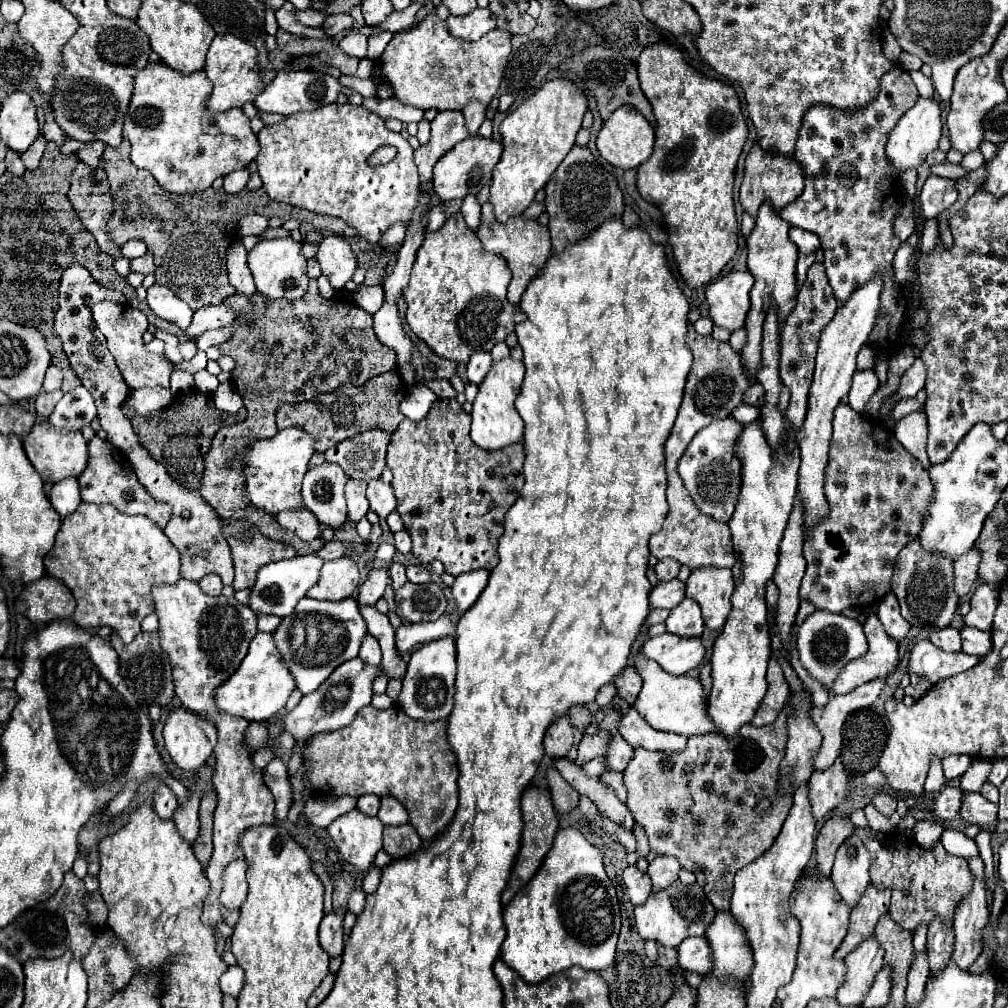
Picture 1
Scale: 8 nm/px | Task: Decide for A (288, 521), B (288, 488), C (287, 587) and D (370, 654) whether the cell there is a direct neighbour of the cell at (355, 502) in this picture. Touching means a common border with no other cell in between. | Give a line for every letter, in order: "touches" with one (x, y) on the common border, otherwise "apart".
A: apart
B: apart
C: apart
D: apart

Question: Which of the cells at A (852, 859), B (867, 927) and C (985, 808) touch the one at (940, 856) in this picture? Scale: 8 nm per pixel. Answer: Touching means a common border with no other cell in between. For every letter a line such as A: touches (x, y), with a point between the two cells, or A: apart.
A: touches (868, 855)
B: touches (890, 894)
C: apart

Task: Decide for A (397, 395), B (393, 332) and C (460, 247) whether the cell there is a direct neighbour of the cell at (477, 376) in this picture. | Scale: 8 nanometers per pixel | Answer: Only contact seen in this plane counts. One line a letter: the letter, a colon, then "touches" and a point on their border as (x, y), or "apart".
A: apart
B: apart
C: touches (476, 352)

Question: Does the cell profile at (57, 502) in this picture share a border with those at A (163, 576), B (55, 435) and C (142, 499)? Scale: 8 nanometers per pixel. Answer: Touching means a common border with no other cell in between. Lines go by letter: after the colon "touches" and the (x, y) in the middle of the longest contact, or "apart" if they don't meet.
A: touches (73, 511)
B: touches (65, 479)
C: touches (79, 490)

